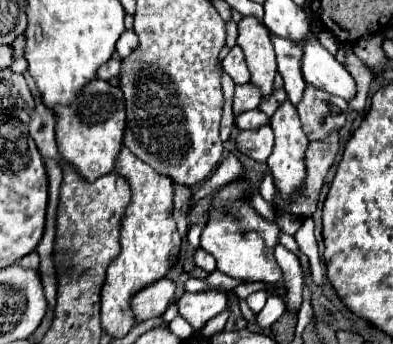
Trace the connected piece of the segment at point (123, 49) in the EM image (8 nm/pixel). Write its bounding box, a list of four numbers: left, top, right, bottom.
[117,30,139,58]

